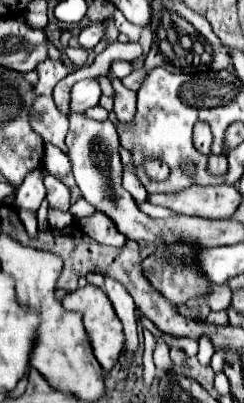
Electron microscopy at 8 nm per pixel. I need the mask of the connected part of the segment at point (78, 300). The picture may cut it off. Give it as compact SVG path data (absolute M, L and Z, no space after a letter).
M87 285L83 289L77 289L63 299L63 307L67 307L69 311L79 311L83 315L83 325L85 325L87 335L91 339L93 353L95 353L99 365L103 367L103 371L111 371L123 351L123 327L119 323L119 317L115 315L111 301L103 293L103 289L99 289L95 285Z

